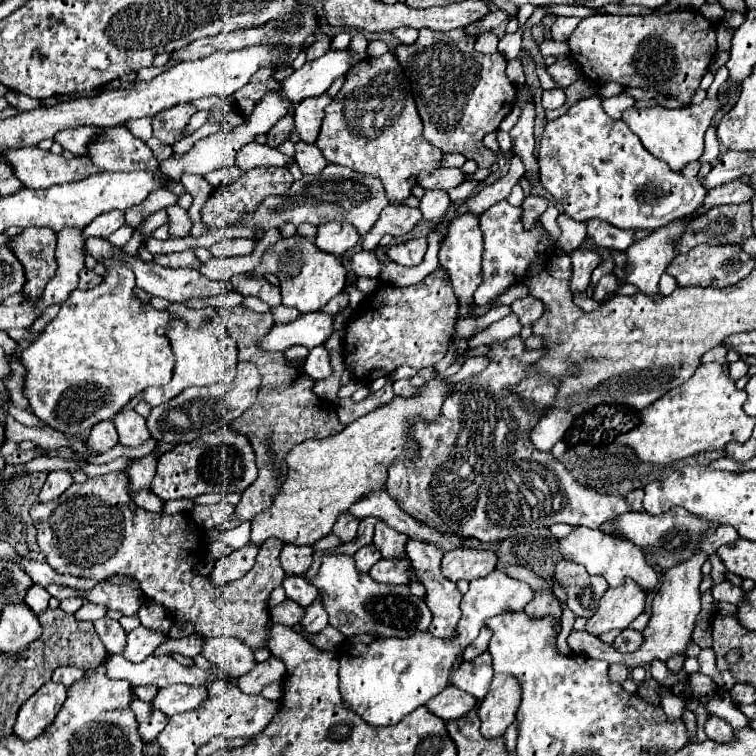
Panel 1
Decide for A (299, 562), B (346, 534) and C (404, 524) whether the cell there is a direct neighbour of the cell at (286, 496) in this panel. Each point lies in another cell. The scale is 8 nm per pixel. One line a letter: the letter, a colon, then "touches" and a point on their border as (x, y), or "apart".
A: touches (298, 544)
B: touches (337, 517)
C: touches (365, 494)

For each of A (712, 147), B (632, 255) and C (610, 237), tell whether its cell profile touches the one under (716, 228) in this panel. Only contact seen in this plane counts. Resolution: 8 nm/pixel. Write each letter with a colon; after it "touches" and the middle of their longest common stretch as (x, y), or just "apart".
A: apart
B: touches (680, 237)
C: apart

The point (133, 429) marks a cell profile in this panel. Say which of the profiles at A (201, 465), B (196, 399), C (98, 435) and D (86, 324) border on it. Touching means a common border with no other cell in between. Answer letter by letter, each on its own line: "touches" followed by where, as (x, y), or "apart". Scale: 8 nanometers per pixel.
A: apart
B: touches (147, 427)
C: touches (115, 430)
D: touches (118, 412)

